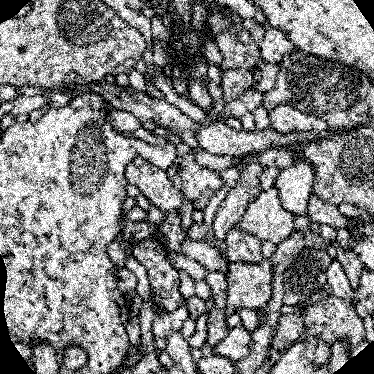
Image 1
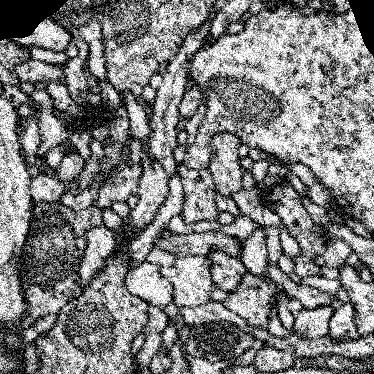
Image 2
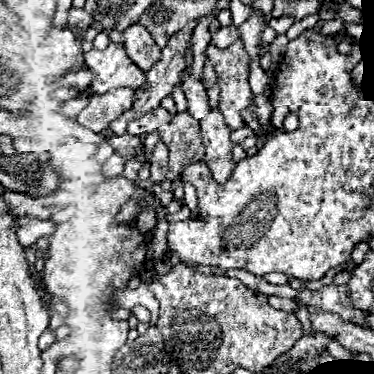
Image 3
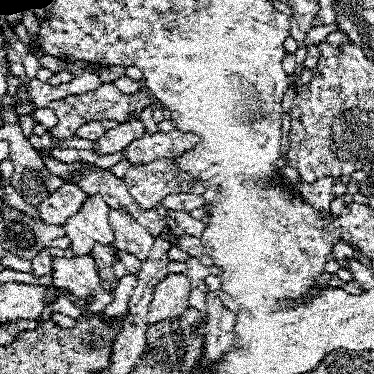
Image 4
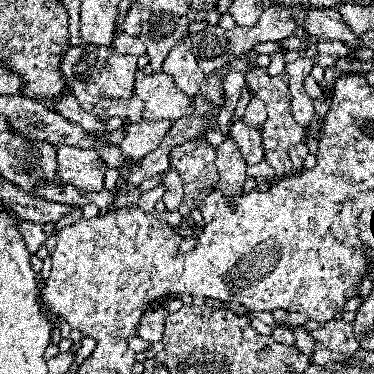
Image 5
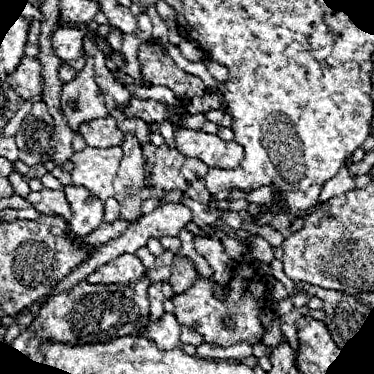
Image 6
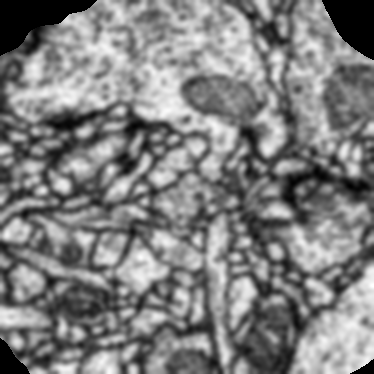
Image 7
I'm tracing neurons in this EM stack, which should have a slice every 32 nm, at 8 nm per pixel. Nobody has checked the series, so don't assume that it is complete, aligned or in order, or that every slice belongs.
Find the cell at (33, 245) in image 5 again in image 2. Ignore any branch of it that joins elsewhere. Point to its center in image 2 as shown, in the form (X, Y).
(47, 186)

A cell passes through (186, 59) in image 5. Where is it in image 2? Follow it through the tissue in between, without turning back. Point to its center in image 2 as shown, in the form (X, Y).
(227, 271)

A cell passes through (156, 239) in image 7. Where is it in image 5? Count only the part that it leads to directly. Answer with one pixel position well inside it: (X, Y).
(146, 136)

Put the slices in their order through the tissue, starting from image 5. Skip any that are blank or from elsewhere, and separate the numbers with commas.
5, 4, 3, 7, 6, 1, 2

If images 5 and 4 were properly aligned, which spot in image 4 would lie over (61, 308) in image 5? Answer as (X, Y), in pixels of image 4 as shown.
(309, 283)

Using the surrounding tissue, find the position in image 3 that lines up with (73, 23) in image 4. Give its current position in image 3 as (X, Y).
(318, 70)

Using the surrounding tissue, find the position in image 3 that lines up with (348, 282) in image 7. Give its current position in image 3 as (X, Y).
(30, 261)

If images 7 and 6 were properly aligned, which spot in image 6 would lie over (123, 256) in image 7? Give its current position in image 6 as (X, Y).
(97, 148)

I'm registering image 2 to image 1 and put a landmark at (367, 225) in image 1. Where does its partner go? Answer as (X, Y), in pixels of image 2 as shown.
(142, 367)

